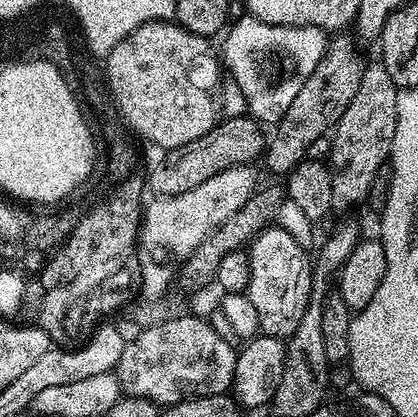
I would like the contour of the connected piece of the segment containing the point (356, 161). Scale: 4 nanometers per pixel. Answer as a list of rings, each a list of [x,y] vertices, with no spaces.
[[[375,62],[365,66],[362,81],[358,81],[358,93],[354,93],[350,105],[346,105],[346,113],[342,113],[330,135],[332,205],[337,212],[356,207],[367,200],[368,190],[370,185],[374,185],[378,169],[386,166],[394,151],[398,88],[390,73],[386,73],[383,62]]]

